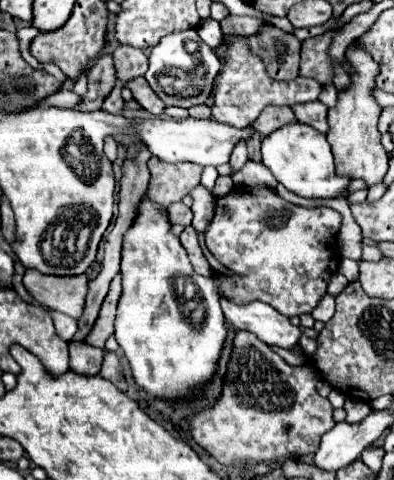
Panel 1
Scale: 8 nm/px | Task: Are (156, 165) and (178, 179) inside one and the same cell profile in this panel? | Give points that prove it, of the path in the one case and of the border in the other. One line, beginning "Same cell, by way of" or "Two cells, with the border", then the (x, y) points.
Same cell, by way of (167, 173)

